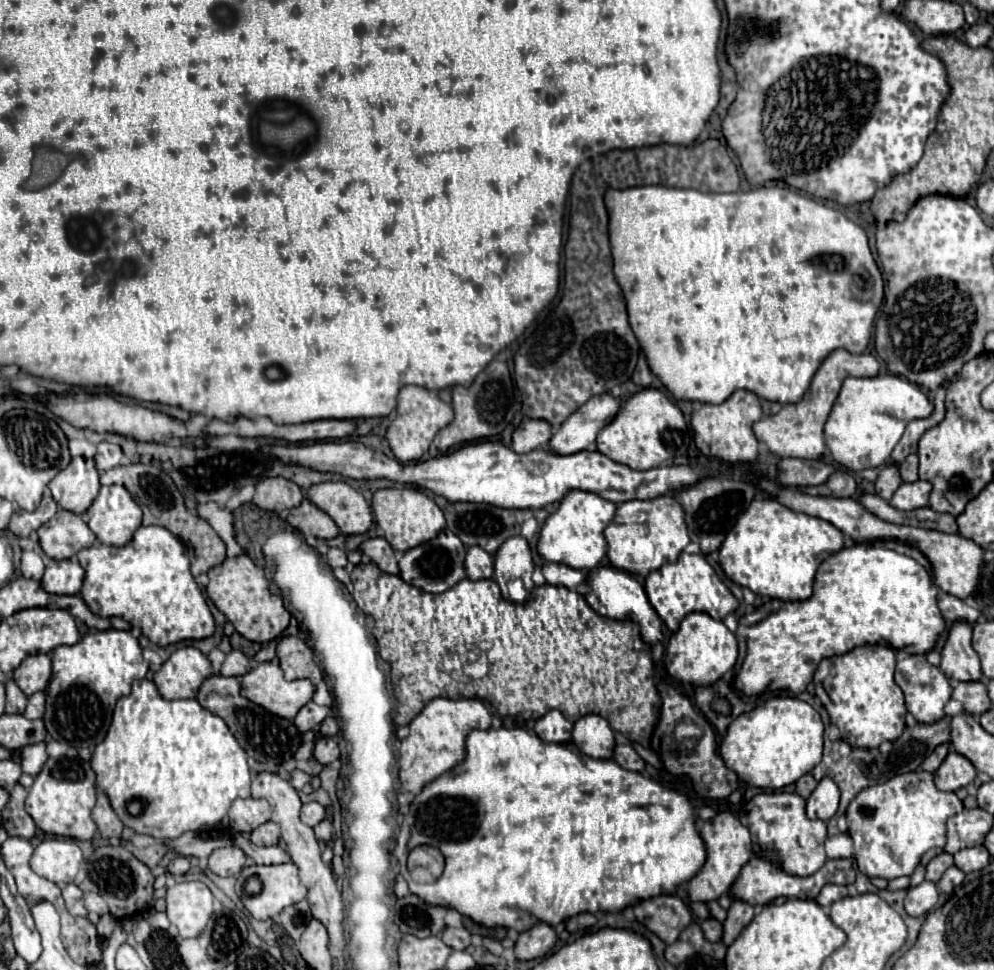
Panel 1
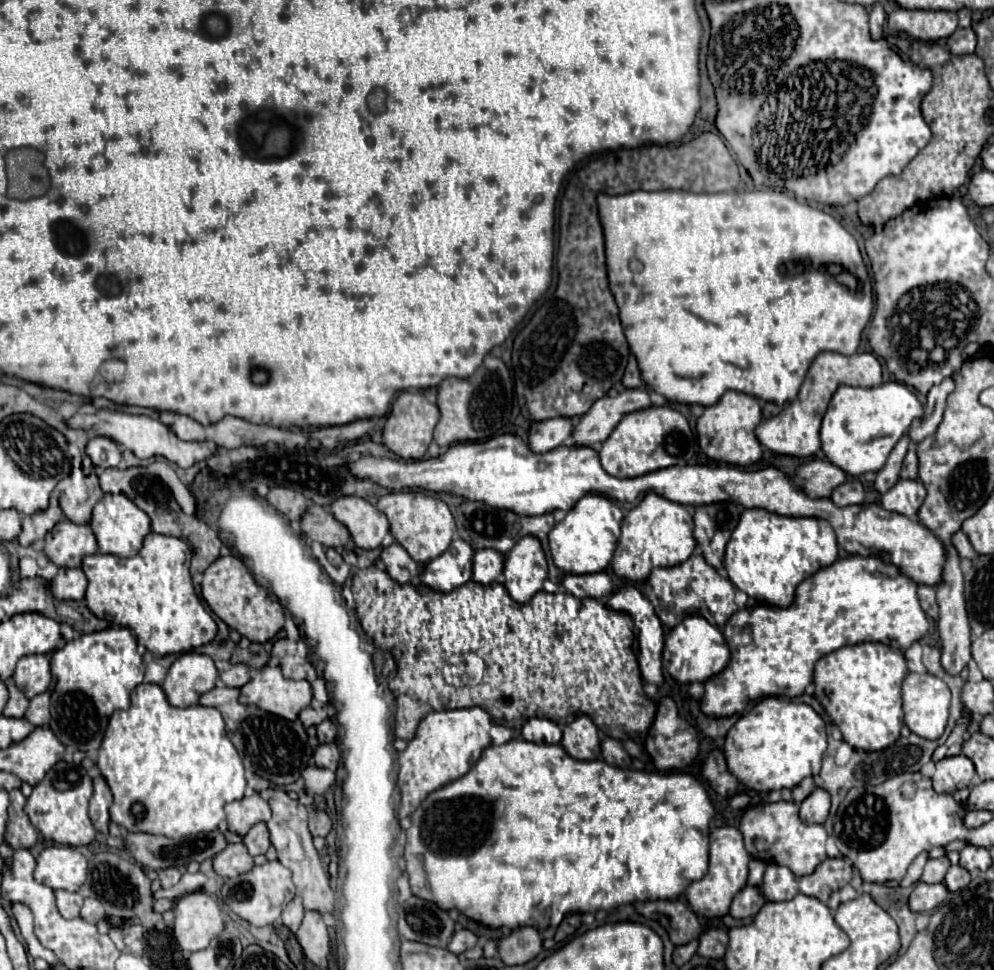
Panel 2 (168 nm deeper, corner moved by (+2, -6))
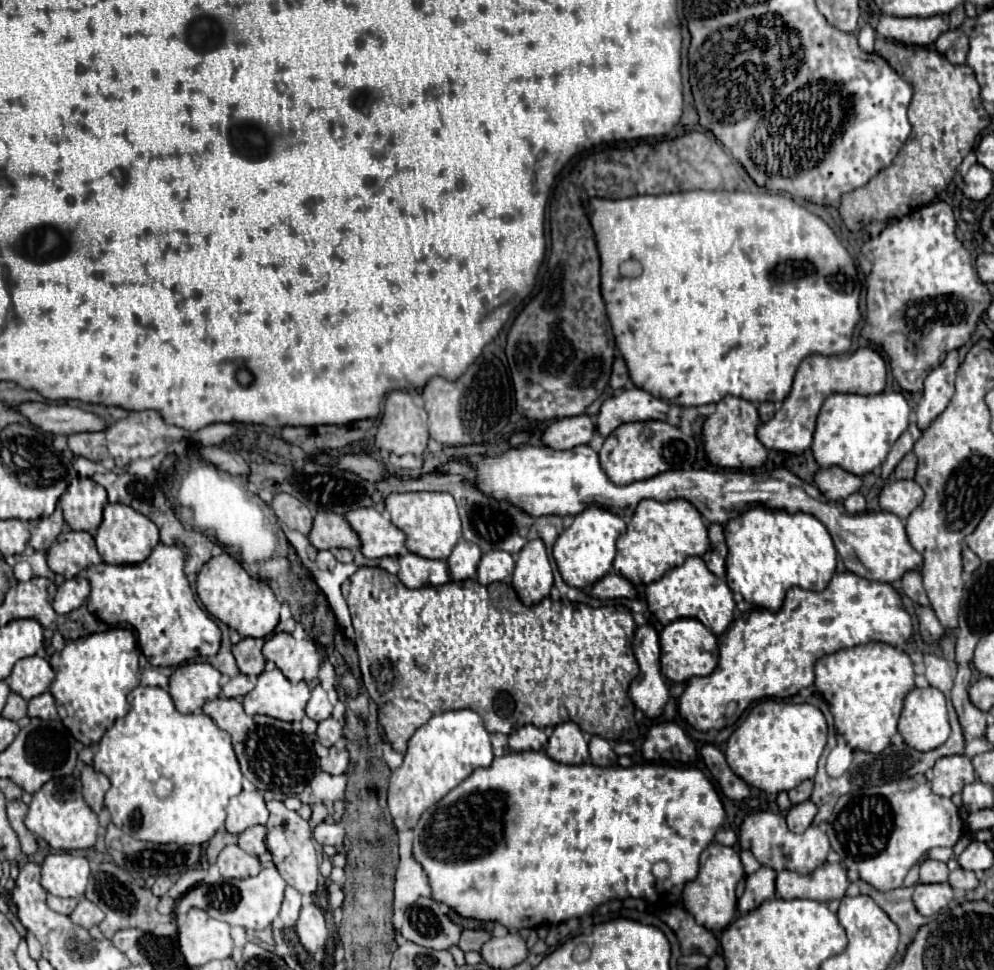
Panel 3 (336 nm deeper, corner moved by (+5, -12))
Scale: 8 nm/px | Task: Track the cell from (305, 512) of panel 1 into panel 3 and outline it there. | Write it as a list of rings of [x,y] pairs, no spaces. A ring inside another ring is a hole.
[[[316,513],[312,531],[308,535],[310,543],[322,551],[322,549],[358,549],[360,541],[358,535],[350,529],[346,519],[338,513]]]

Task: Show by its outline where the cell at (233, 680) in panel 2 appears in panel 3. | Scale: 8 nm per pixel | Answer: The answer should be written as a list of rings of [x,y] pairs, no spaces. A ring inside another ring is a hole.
[[[238,673],[236,677],[226,679],[226,683],[222,685],[222,695],[224,695],[224,697],[240,699],[240,697],[244,697],[248,691],[252,691],[252,689],[254,689],[254,683],[250,681],[250,677]]]

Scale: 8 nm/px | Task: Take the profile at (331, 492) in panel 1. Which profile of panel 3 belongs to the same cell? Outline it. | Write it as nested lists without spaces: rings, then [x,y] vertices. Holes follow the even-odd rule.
[[[372,507],[352,509],[344,517],[358,533],[362,545],[360,551],[364,557],[398,557],[404,551],[404,533]]]

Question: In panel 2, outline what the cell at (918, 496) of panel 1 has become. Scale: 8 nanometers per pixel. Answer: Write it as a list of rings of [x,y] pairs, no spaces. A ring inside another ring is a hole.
[[[899,479],[883,497],[881,497],[881,505],[887,511],[895,511],[901,513],[905,517],[915,519],[917,511],[925,499],[927,491],[923,487],[921,481],[911,481],[911,479]]]

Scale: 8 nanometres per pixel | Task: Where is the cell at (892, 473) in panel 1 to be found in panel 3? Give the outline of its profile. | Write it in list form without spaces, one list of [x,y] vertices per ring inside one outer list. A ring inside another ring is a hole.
[[[912,423],[912,425],[900,435],[900,439],[896,441],[896,445],[892,445],[892,449],[890,449],[890,453],[888,453],[888,457],[886,457],[884,465],[882,465],[882,479],[884,479],[884,481],[888,481],[888,479],[892,477],[894,467],[900,463],[900,459],[902,459],[908,451],[912,451],[912,447],[914,447],[914,443],[920,439],[920,435],[922,435],[922,431]]]

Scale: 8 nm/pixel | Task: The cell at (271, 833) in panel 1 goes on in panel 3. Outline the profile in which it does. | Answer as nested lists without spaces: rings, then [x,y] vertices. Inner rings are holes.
[[[254,825],[254,827],[246,829],[242,835],[238,835],[238,847],[254,857],[260,857],[262,853],[266,853],[264,839],[266,839],[266,827]]]

